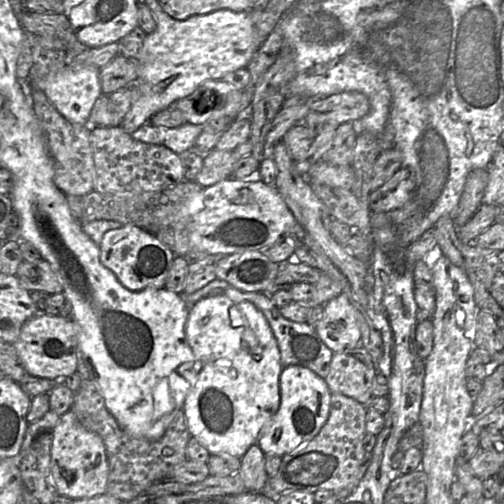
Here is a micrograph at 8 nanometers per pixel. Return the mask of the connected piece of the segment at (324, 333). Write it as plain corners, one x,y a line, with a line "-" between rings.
340,293
323,306
322,318
315,326
315,330
324,344
334,353
355,348
361,339
361,331
357,320
357,310
348,296

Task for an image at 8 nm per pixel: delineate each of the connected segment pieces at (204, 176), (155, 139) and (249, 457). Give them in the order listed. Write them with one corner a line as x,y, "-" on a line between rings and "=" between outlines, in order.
211,150
207,155
203,155
203,165
196,179
194,180
203,188
212,186
217,182
229,177
232,173
237,158
233,151
228,150
=
148,122
140,126
131,136
144,143
166,146
181,155
194,147
197,137
203,130
202,124
189,122
174,128
154,126
=
253,444
240,458
238,474
248,492
261,493
266,486
269,477
265,471
265,457
262,450

